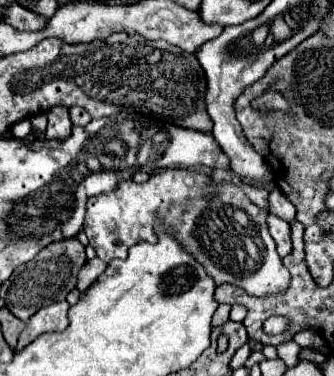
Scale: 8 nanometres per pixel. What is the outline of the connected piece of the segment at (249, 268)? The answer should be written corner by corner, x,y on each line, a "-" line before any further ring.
166,168
166,170
158,170
155,174
152,173
144,184
124,180
114,192
88,198
84,232
90,240
90,246
96,250
98,258
110,262
114,258
126,258
128,248
138,242
154,244
158,240
154,226
162,222
166,224
164,228
170,232
170,236
178,240
182,250
188,250
188,254
194,256
200,266
204,266
206,274
214,278
216,286
234,284
252,296
264,296
264,294
278,294
286,290
290,284
290,274
282,266
282,258
278,258
274,240
266,226
266,218
268,214
258,206
254,206
238,186
226,182
214,184
208,174
198,170

